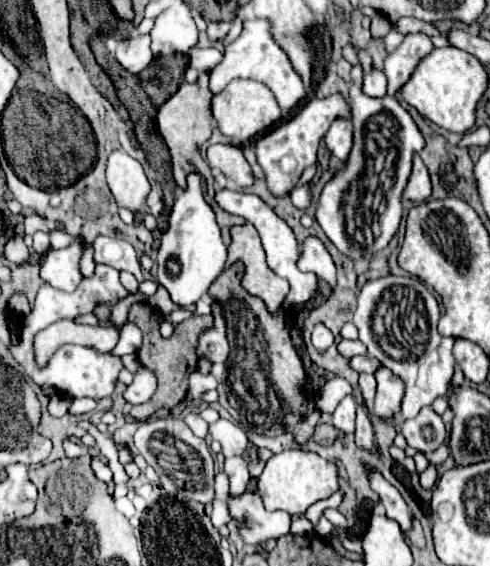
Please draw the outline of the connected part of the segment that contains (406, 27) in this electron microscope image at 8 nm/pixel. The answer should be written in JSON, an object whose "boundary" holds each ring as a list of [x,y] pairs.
{"boundary":[[[400,17],[398,21],[392,23],[392,29],[400,31],[402,35],[408,35],[408,33],[416,33],[416,31],[422,31],[422,33],[428,33],[430,37],[432,35],[438,35],[438,31],[430,25],[430,23],[424,23],[416,17]]]}

